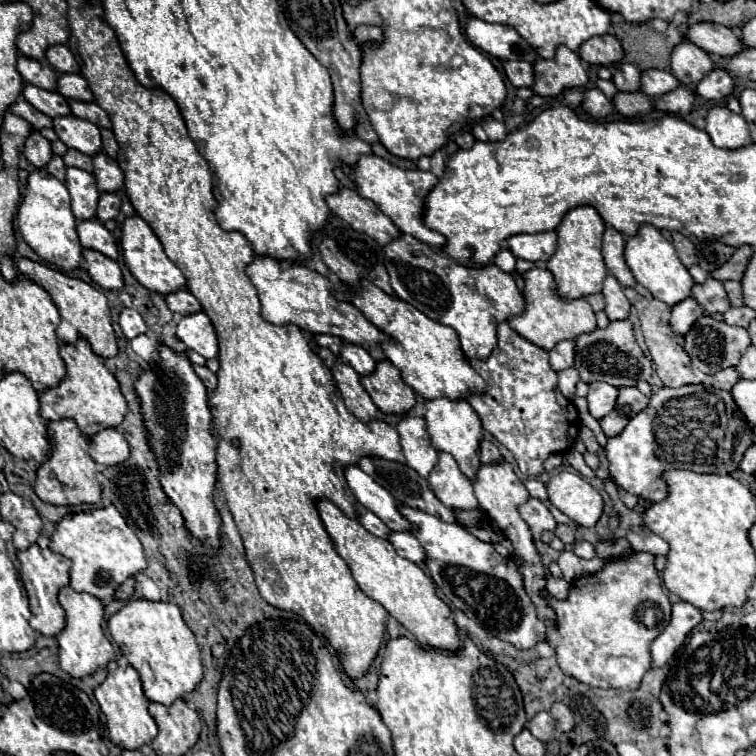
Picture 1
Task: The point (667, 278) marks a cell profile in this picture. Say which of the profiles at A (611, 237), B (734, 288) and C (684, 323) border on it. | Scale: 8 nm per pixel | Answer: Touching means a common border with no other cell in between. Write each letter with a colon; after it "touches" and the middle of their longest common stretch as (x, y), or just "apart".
A: touches (627, 263)
B: apart
C: touches (681, 301)

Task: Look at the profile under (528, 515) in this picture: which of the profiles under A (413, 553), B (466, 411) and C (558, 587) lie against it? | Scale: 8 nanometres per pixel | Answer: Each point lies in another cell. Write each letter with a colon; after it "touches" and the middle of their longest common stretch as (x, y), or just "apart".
A: apart
B: apart
C: apart

